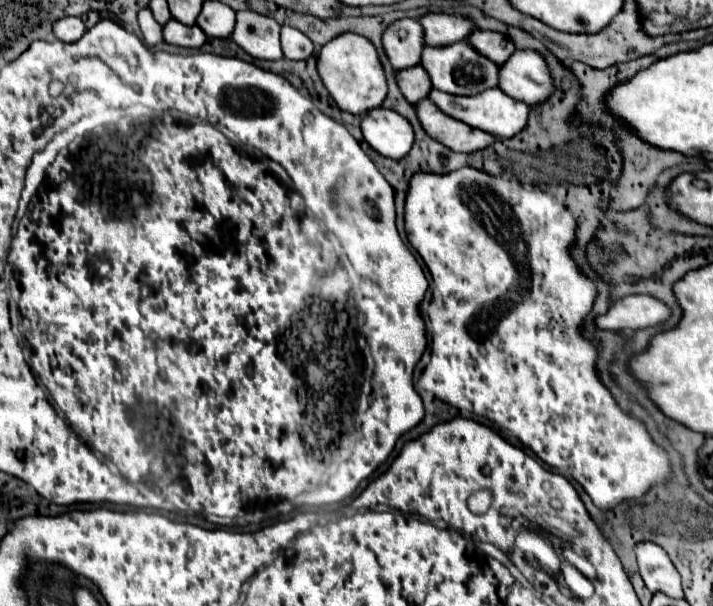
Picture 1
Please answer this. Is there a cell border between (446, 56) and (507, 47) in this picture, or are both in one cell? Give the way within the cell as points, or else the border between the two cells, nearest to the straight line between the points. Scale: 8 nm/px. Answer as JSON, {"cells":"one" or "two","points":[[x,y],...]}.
{"cells":"two","points":[[467,41],[469,41],[473,49],[477,49],[482,56],[489,57],[499,67]]}

